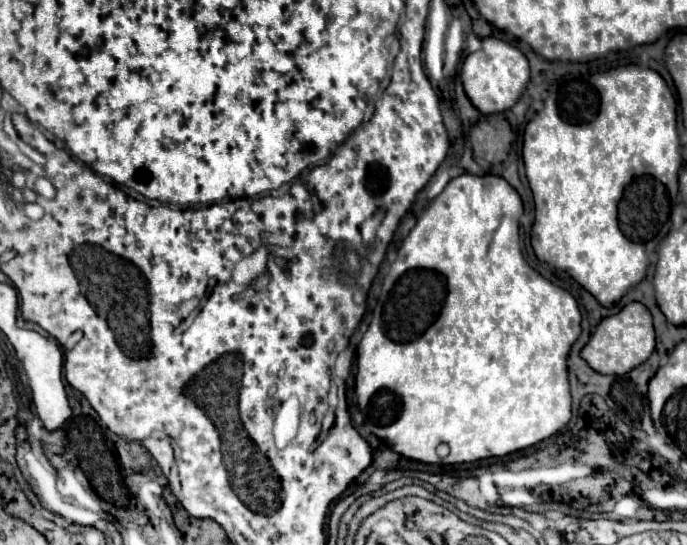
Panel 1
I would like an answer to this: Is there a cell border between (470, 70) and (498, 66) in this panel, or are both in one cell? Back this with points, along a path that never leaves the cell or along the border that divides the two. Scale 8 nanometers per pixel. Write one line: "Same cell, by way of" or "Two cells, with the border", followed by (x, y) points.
Same cell, by way of (480, 72), (497, 75)

